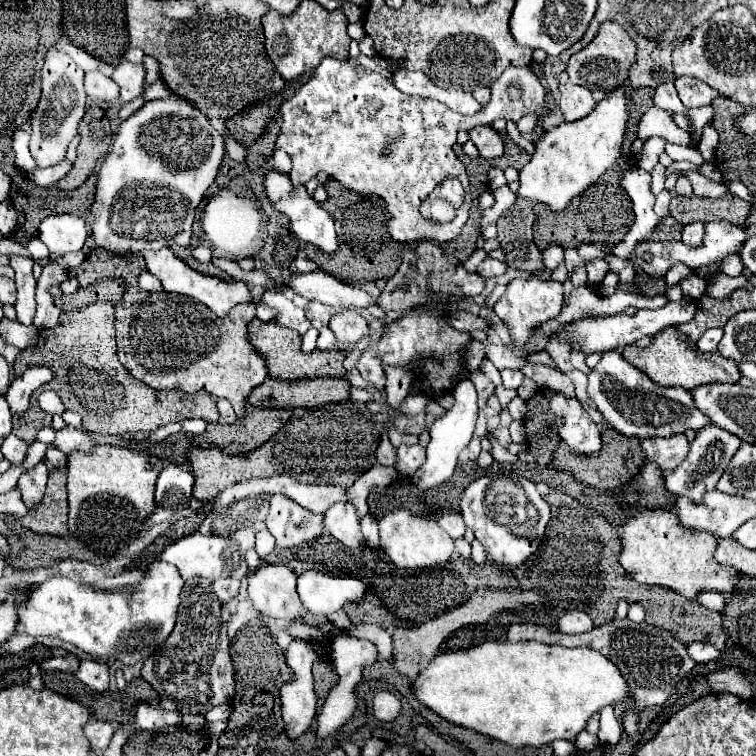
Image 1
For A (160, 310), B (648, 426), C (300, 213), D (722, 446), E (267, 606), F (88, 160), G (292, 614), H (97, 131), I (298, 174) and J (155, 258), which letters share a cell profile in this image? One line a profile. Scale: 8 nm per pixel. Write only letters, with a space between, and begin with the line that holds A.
A
B
C
D
E G
F H
I
J

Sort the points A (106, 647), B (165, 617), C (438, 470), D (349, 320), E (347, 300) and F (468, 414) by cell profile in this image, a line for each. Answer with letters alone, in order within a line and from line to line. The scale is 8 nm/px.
A B
C F
D
E

